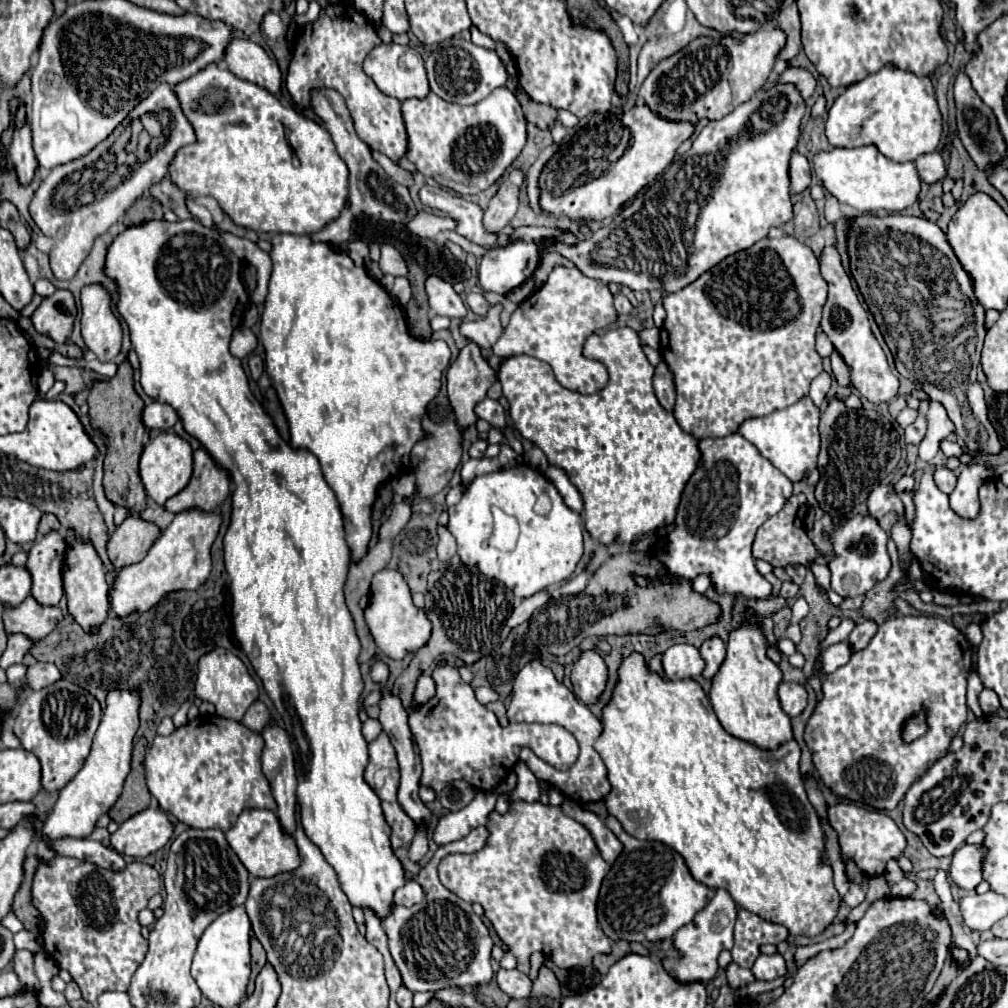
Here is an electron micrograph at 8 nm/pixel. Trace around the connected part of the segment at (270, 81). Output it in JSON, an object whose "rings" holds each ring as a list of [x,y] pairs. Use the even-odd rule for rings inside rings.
{"rings":[[[238,37],[230,39],[224,51],[224,61],[236,77],[256,83],[274,95],[280,93],[280,69],[258,43]]]}

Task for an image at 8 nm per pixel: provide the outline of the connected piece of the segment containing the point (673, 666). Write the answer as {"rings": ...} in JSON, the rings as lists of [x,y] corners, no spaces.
{"rings":[[[672,645],[662,659],[664,673],[668,679],[700,677],[706,663],[694,645]]]}

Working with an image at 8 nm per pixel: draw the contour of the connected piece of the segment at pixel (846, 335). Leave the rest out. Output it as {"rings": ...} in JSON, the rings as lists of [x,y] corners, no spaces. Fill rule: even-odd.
{"rings":[[[824,247],[822,255],[820,255],[820,269],[822,269],[822,277],[828,281],[828,301],[824,305],[824,313],[822,313],[822,331],[828,335],[828,339],[832,341],[832,345],[836,347],[836,351],[842,355],[844,363],[850,369],[850,383],[852,387],[866,397],[870,403],[880,405],[880,403],[888,403],[892,397],[896,397],[898,393],[898,379],[892,375],[886,355],[882,351],[882,347],[878,345],[876,337],[870,331],[868,325],[868,315],[864,311],[864,307],[860,305],[856,293],[852,291],[852,281],[848,277],[848,273],[842,269],[840,263],[840,255],[834,247]],[[848,309],[856,311],[862,309],[862,319],[860,323],[856,321],[856,317],[852,317],[850,321],[846,319]]]}

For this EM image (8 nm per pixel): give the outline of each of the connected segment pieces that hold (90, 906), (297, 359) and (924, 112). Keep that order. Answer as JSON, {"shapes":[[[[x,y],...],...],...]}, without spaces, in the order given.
{"shapes":[[[[54,857],[50,861],[40,861],[32,879],[32,905],[40,911],[44,929],[42,929],[42,943],[44,951],[66,969],[72,979],[78,983],[82,997],[96,1005],[96,999],[104,991],[128,991],[130,979],[138,965],[144,961],[148,951],[148,941],[140,935],[138,911],[144,909],[152,895],[160,889],[160,875],[156,869],[144,863],[130,863],[124,871],[108,871],[100,869],[92,863],[78,861],[72,857]]],[[[290,233],[288,235],[274,235],[270,257],[272,257],[274,269],[272,269],[272,277],[270,277],[270,291],[268,291],[264,311],[262,311],[262,319],[260,319],[260,337],[262,337],[264,349],[266,349],[266,371],[272,379],[272,383],[274,383],[274,389],[276,389],[276,393],[280,397],[280,403],[284,407],[284,413],[288,417],[292,447],[304,447],[318,457],[324,479],[332,487],[332,491],[336,493],[338,503],[342,507],[346,541],[352,549],[352,559],[360,559],[360,555],[364,555],[364,551],[368,549],[368,541],[372,537],[370,517],[372,517],[372,503],[376,499],[376,489],[388,477],[398,475],[402,471],[408,471],[410,451],[412,451],[414,443],[426,437],[424,431],[422,431],[420,419],[426,411],[426,405],[440,391],[442,371],[450,363],[450,349],[444,341],[434,343],[434,341],[420,341],[420,339],[412,337],[408,333],[406,317],[402,313],[402,307],[388,295],[388,291],[376,279],[372,279],[368,275],[368,271],[364,267],[356,267],[356,263],[348,257],[348,253],[342,253],[342,251],[334,249],[330,243],[312,241],[308,235],[290,235]]],[[[886,65],[878,73],[852,83],[828,111],[826,137],[832,147],[874,145],[884,157],[898,163],[936,151],[942,139],[942,115],[930,77]]]]}

